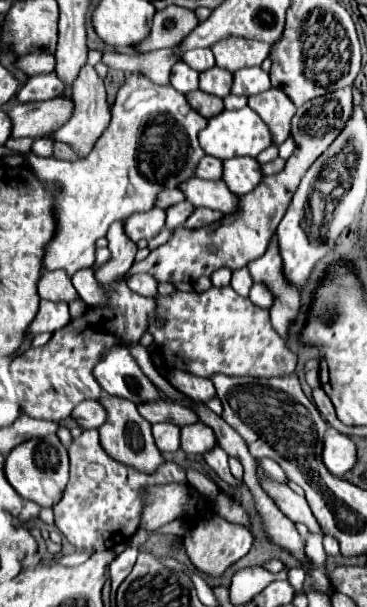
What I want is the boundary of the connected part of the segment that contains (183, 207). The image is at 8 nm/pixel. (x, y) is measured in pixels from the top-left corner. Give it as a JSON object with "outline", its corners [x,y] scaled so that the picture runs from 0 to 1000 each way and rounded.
{"outline":[[[485,333],[474,339],[463,339],[452,346],[452,376],[458,379],[474,379],[485,372],[496,372],[507,366],[507,359],[523,353],[529,339],[518,333]]]}

